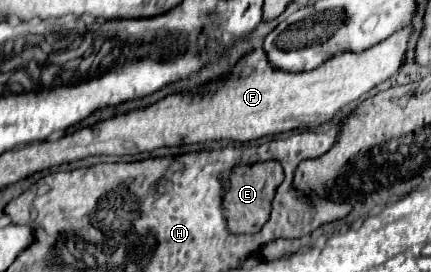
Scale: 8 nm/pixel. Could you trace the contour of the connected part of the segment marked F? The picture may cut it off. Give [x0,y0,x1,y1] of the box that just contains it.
[23,27,413,167]

